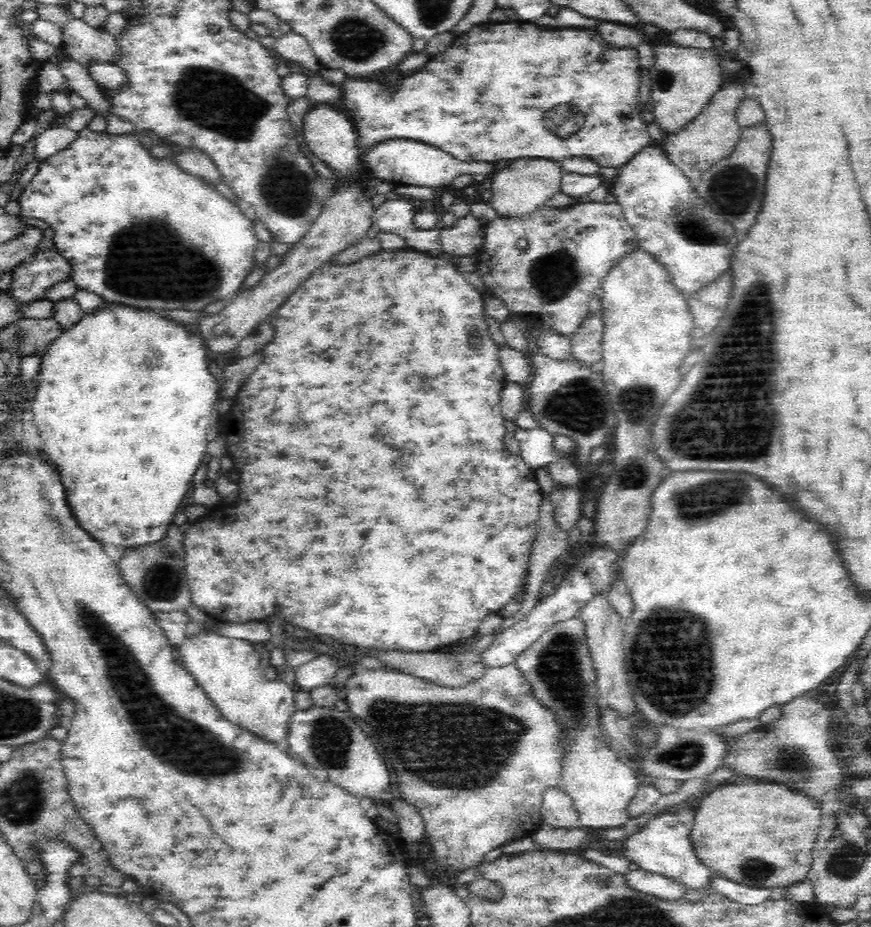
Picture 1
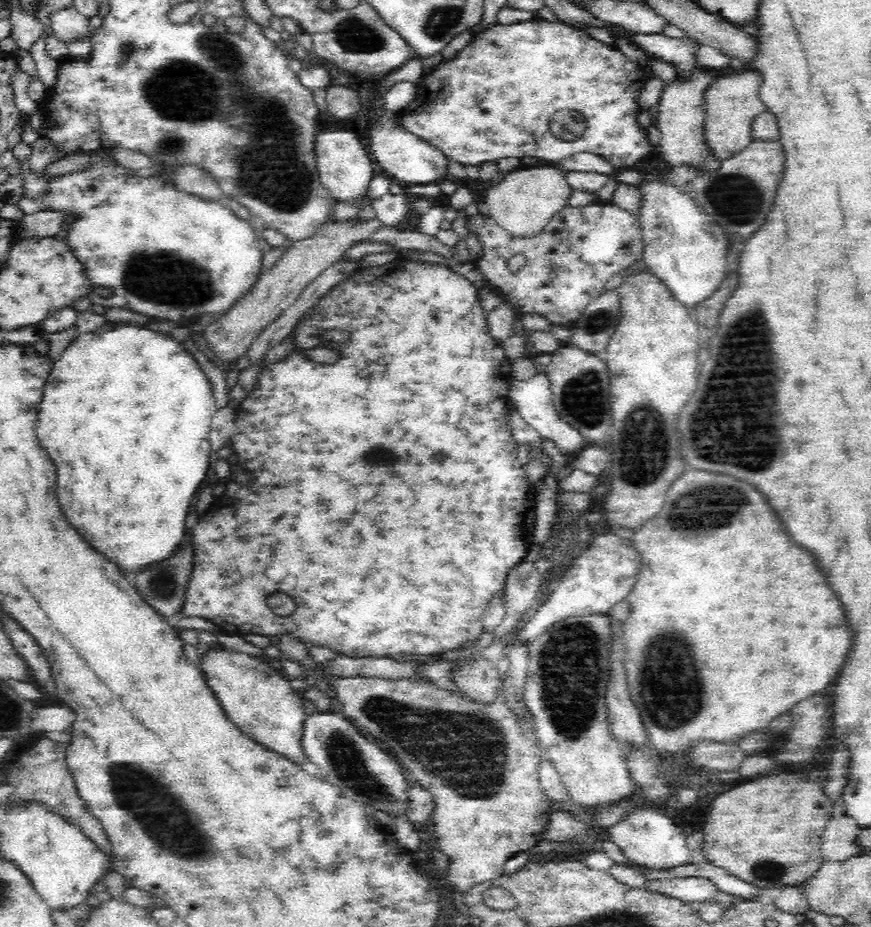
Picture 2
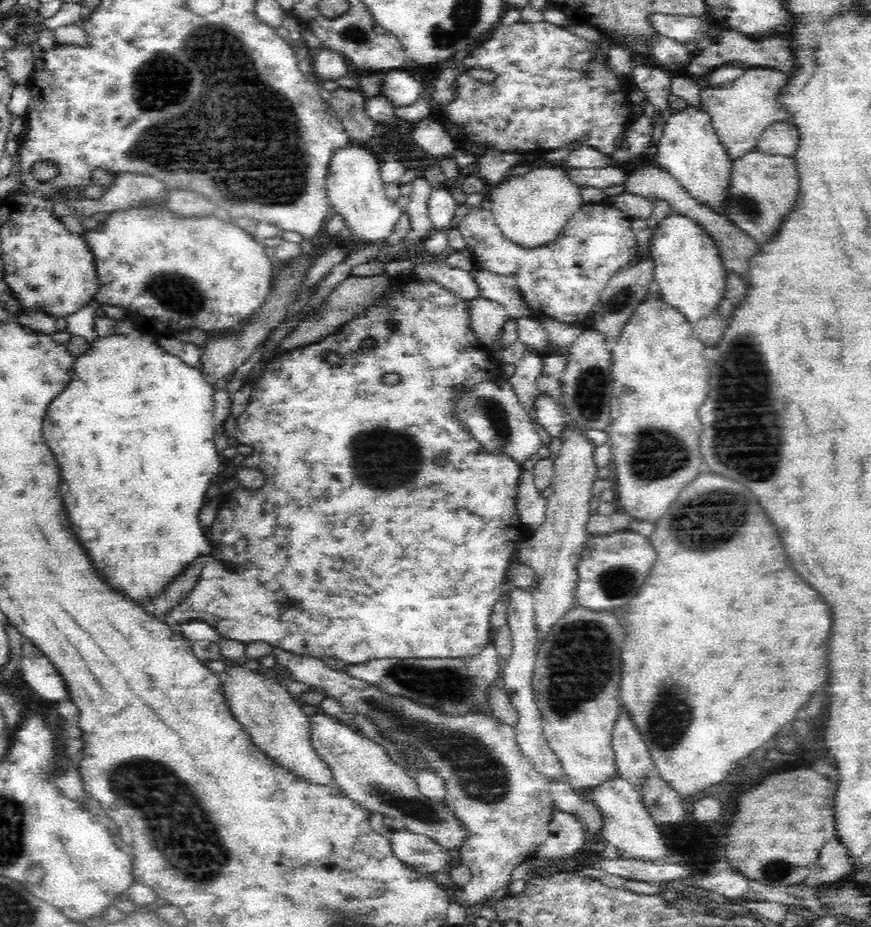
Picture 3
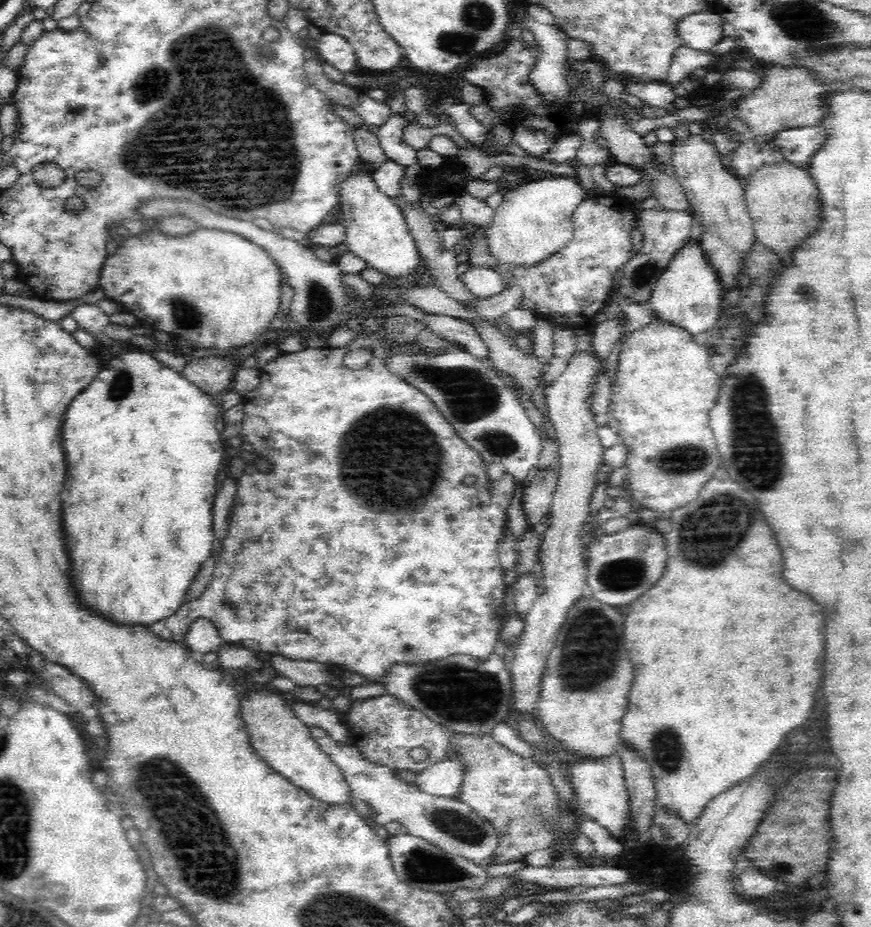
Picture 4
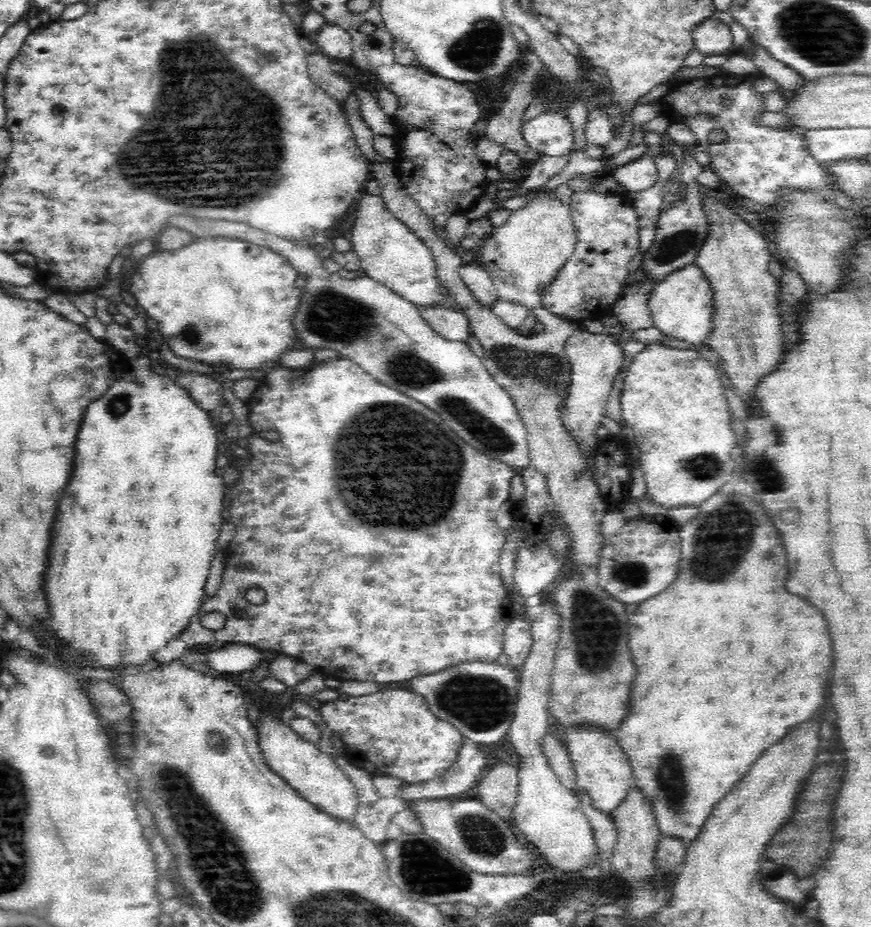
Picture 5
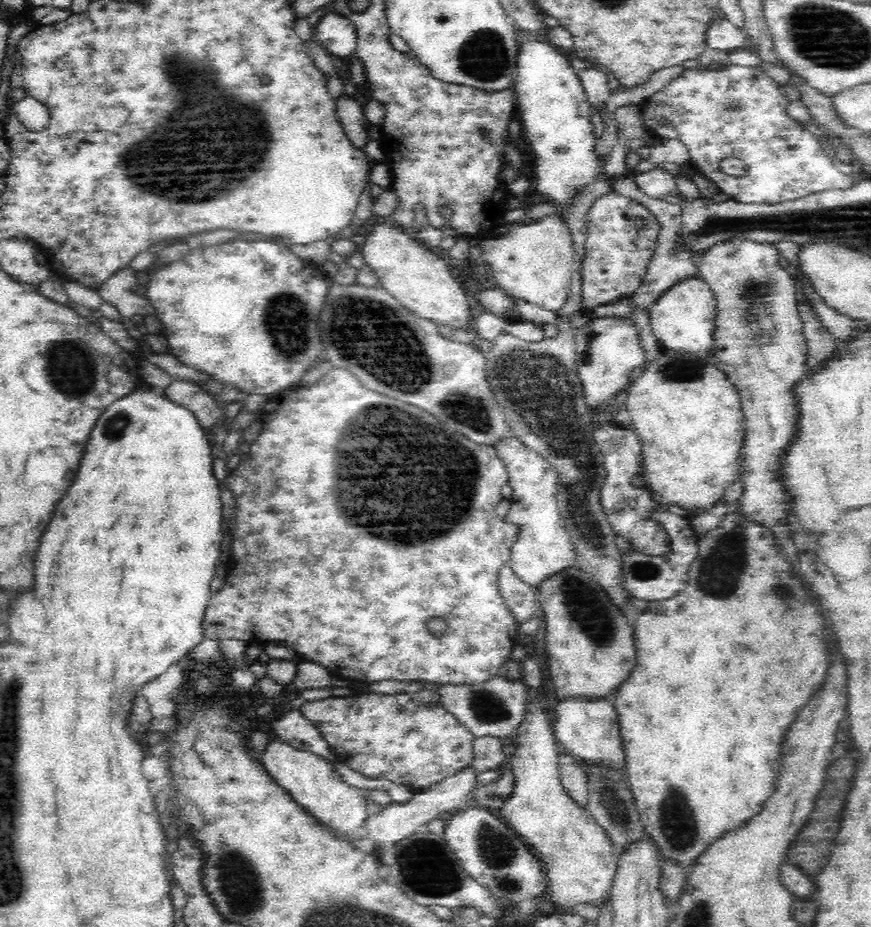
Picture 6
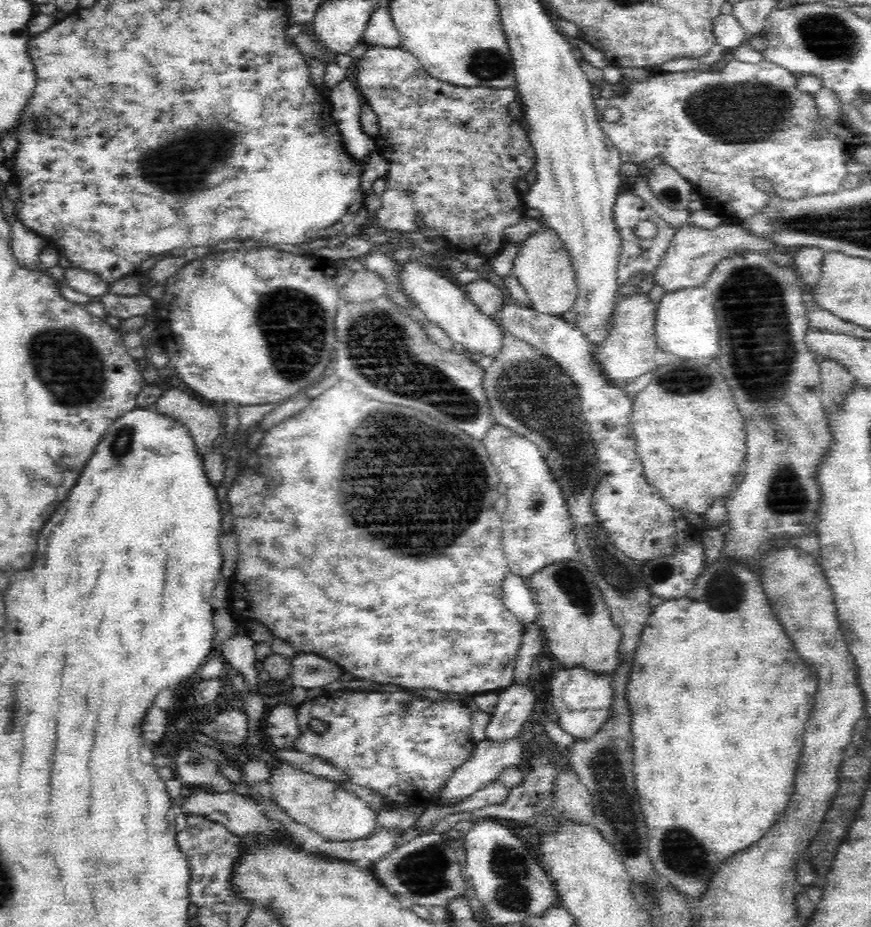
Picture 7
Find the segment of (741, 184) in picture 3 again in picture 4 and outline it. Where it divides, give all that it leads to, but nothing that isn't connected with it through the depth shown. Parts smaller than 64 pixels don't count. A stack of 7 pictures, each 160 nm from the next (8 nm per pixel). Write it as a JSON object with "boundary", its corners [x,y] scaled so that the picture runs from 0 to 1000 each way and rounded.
{"boundary":[[[905,174],[877,176],[877,179],[866,182],[858,191],[854,191],[851,198],[854,203],[855,221],[859,223],[868,259],[885,268],[899,280],[899,284],[906,282],[908,268],[927,256],[930,248],[935,248],[932,242],[937,239],[937,235],[941,237],[939,205],[929,191],[925,180],[912,178]]]}

